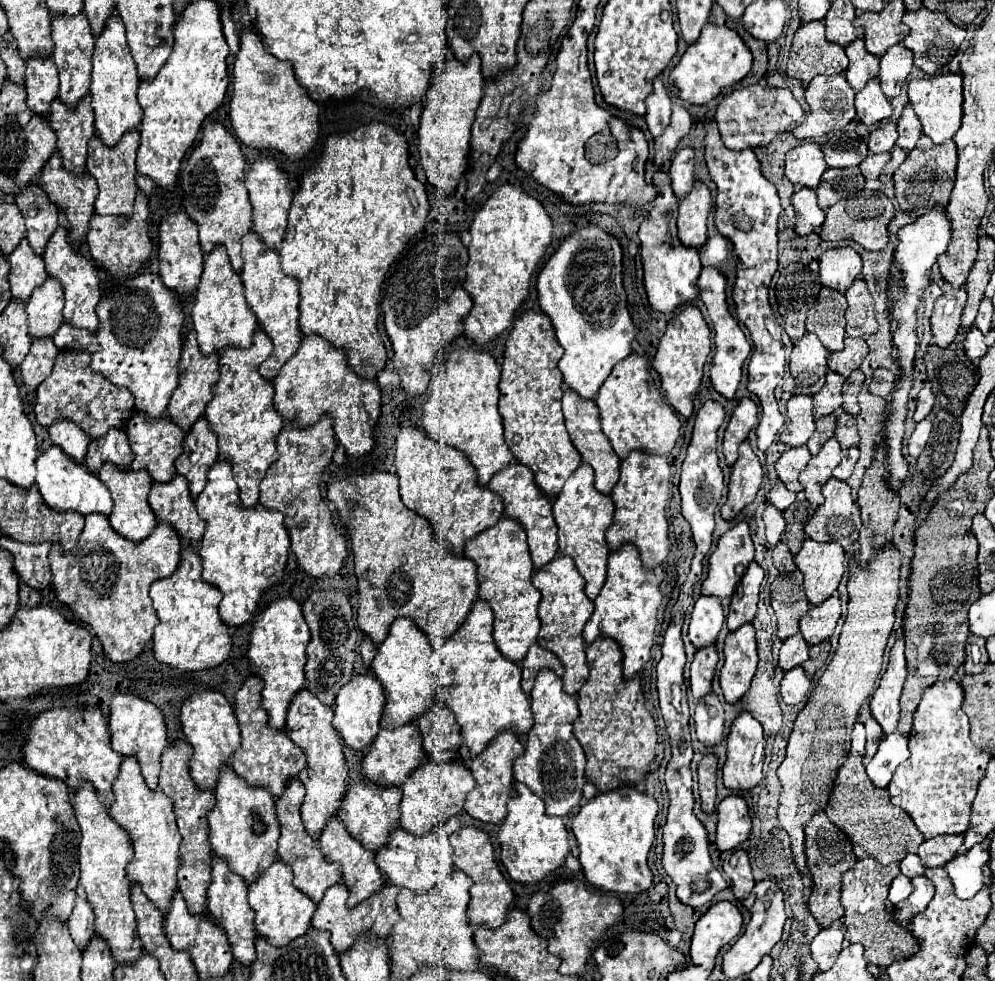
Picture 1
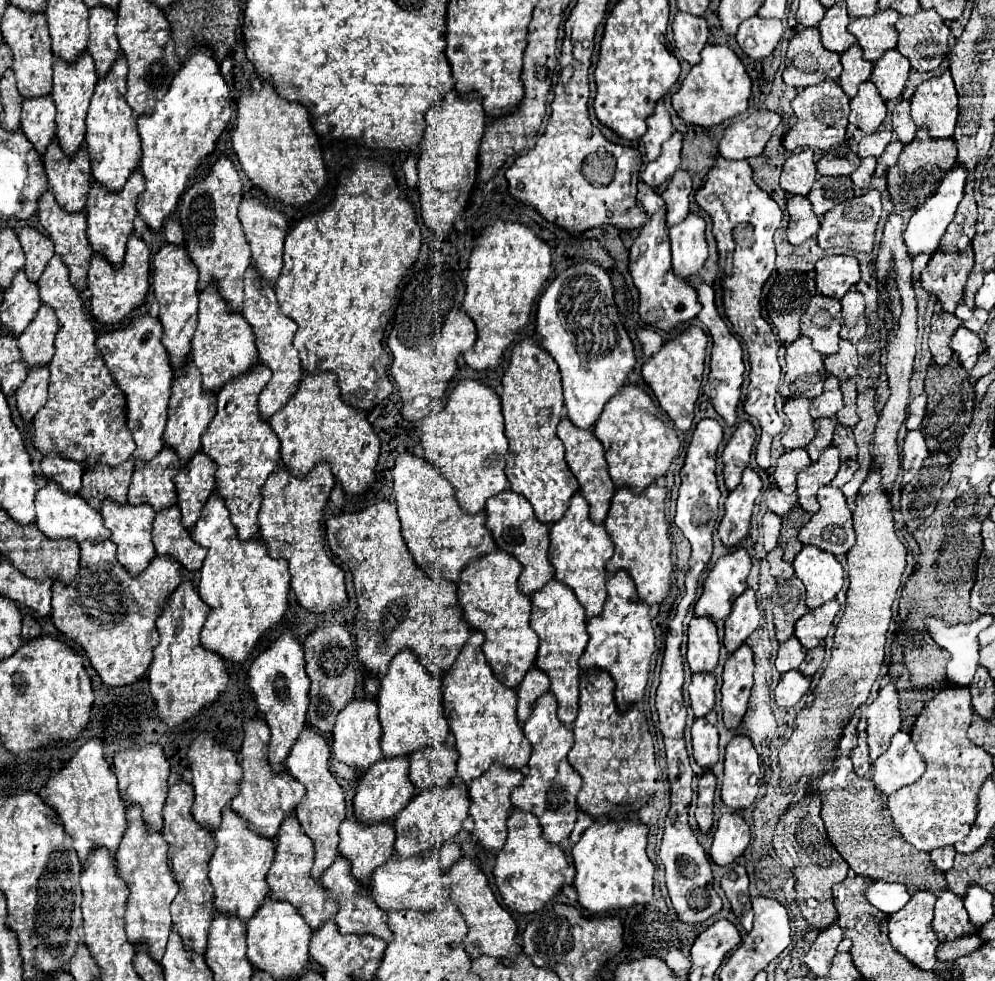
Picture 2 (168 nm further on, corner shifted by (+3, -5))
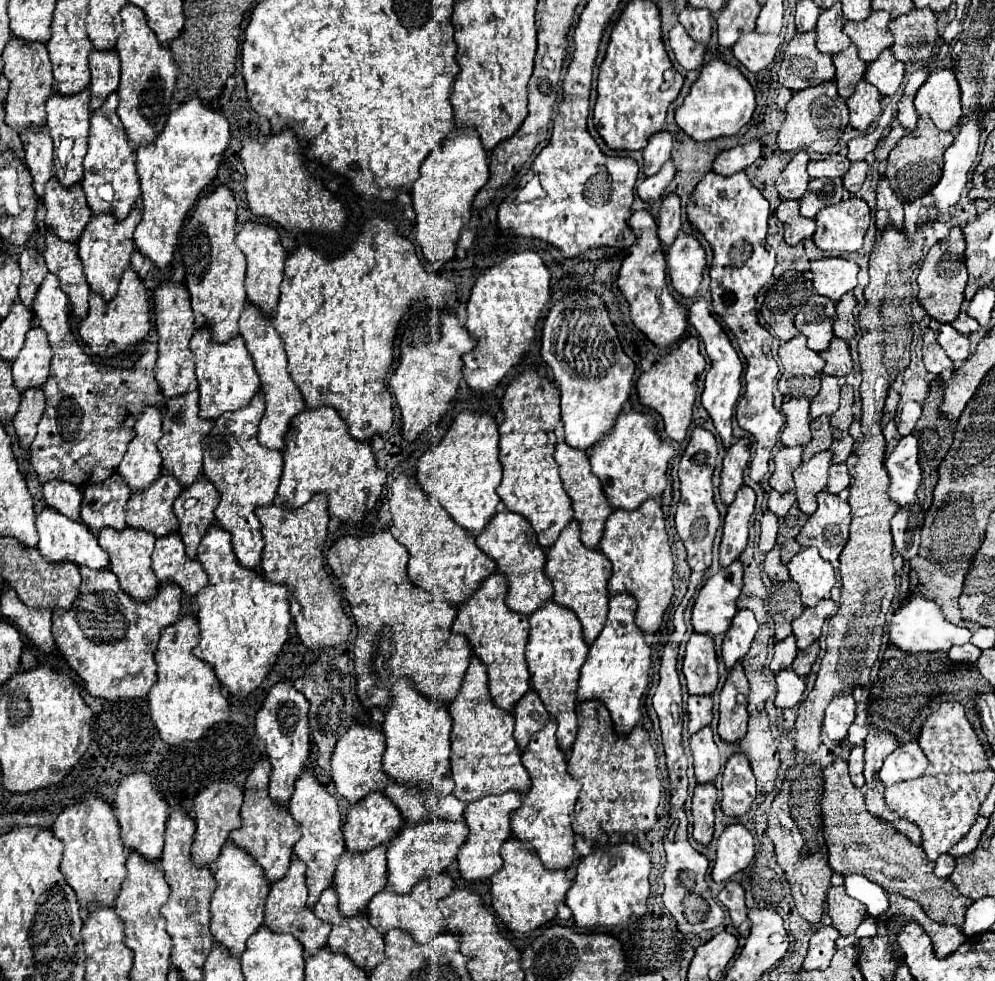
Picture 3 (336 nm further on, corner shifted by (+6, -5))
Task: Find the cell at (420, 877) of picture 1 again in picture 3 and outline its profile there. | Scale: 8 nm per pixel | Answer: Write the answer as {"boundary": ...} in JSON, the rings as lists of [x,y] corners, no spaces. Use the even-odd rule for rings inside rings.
{"boundary":[[[431,878],[419,880],[407,894],[399,894],[391,886],[385,886],[381,892],[377,892],[369,900],[367,916],[369,916],[371,926],[379,928],[379,932],[387,932],[391,928],[403,928],[415,938],[415,942],[419,944],[429,942],[443,930],[443,914],[437,906],[437,898],[431,894],[429,888],[431,888]]]}

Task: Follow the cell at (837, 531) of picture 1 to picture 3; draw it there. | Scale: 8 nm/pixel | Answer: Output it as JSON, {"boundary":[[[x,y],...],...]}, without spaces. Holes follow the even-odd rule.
{"boundary":[[[823,490],[817,494],[817,512],[809,516],[807,524],[797,534],[801,546],[815,546],[821,558],[837,562],[849,538],[851,508],[839,496]]]}

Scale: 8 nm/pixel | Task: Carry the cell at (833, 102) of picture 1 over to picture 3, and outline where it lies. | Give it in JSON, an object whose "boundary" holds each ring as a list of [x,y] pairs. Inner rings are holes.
{"boundary":[[[827,80],[827,82],[807,88],[807,90],[799,90],[787,102],[787,118],[777,136],[779,150],[799,152],[799,150],[811,148],[819,154],[829,154],[833,150],[833,146],[839,142],[839,138],[843,136],[845,126],[849,124],[847,116],[849,116],[847,104],[845,104],[845,100],[839,98],[837,86],[833,80]]]}

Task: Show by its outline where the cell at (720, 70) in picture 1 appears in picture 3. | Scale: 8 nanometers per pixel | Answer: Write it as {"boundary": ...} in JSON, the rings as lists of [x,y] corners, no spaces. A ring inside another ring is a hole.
{"boundary":[[[715,58],[701,68],[701,74],[697,76],[683,104],[675,110],[675,122],[685,134],[701,142],[737,134],[751,120],[753,110],[755,110],[755,92],[749,80],[739,72],[737,66],[731,66]]]}

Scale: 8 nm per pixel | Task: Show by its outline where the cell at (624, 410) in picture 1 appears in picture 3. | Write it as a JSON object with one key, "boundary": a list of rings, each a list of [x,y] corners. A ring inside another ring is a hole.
{"boundary":[[[629,408],[621,410],[609,434],[605,434],[599,444],[589,450],[589,462],[595,476],[601,478],[609,504],[613,508],[635,510],[647,498],[659,498],[665,490],[667,462],[673,458],[675,448],[671,440],[663,438],[651,414]]]}

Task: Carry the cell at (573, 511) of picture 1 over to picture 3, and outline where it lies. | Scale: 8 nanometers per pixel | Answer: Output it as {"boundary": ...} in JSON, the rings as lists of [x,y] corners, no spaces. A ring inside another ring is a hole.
{"boundary":[[[575,518],[561,530],[555,544],[547,550],[545,572],[551,578],[553,588],[555,588],[553,600],[557,600],[557,604],[571,608],[577,614],[577,618],[583,624],[585,640],[587,644],[591,644],[595,636],[599,636],[599,630],[603,628],[603,622],[607,616],[607,602],[609,602],[607,578],[611,574],[611,564],[599,548],[587,548],[581,542],[579,524]]]}

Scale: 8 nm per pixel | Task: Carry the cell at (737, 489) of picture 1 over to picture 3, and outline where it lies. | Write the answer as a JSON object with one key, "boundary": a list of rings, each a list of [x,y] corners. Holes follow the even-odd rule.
{"boundary":[[[743,484],[733,504],[729,504],[727,516],[723,520],[723,538],[719,548],[721,566],[729,566],[745,550],[749,518],[753,514],[753,508],[755,508],[755,492],[747,484]]]}

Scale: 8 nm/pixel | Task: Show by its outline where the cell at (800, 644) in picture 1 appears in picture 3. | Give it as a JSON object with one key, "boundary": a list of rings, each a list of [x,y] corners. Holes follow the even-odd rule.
{"boundary":[[[787,636],[785,640],[775,642],[775,654],[771,660],[771,672],[781,672],[785,668],[791,668],[791,662],[797,656],[797,646],[795,646],[795,636]]]}

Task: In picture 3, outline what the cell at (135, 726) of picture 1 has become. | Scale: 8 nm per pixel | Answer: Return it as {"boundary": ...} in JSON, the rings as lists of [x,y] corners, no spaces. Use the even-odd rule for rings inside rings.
{"boundary":[[[135,770],[121,778],[117,786],[117,798],[113,802],[115,816],[121,826],[121,840],[127,848],[137,850],[141,856],[149,860],[159,860],[163,850],[163,832],[169,814],[169,804],[165,802],[163,794],[153,788],[153,778],[145,770]]]}

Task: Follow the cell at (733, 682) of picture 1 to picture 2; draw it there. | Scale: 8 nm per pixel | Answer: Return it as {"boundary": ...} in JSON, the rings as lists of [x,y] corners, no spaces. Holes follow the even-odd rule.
{"boundary":[[[744,644],[724,664],[724,684],[722,684],[722,720],[728,730],[734,730],[746,710],[748,698],[752,688],[752,674],[754,674],[754,658],[752,650]]]}

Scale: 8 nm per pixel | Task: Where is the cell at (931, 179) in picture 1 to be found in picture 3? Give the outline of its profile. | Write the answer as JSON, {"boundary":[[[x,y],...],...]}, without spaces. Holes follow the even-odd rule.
{"boundary":[[[921,116],[917,120],[917,128],[913,132],[907,132],[897,142],[897,146],[891,150],[891,154],[887,158],[885,176],[887,176],[891,188],[895,190],[895,194],[899,196],[901,202],[913,202],[913,200],[917,200],[917,198],[931,192],[931,188],[941,178],[943,150],[947,150],[947,146],[951,146],[953,140],[955,140],[955,136],[951,132],[937,130],[935,124],[931,122],[931,118]]]}

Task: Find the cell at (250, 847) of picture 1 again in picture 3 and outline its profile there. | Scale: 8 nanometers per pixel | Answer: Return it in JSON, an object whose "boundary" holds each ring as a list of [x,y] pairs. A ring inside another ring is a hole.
{"boundary":[[[231,840],[225,842],[219,858],[213,862],[213,874],[217,886],[211,896],[211,934],[217,942],[223,942],[223,946],[227,946],[231,954],[241,956],[247,938],[263,924],[263,906],[269,882],[255,858],[247,850],[239,850],[239,846]]]}

